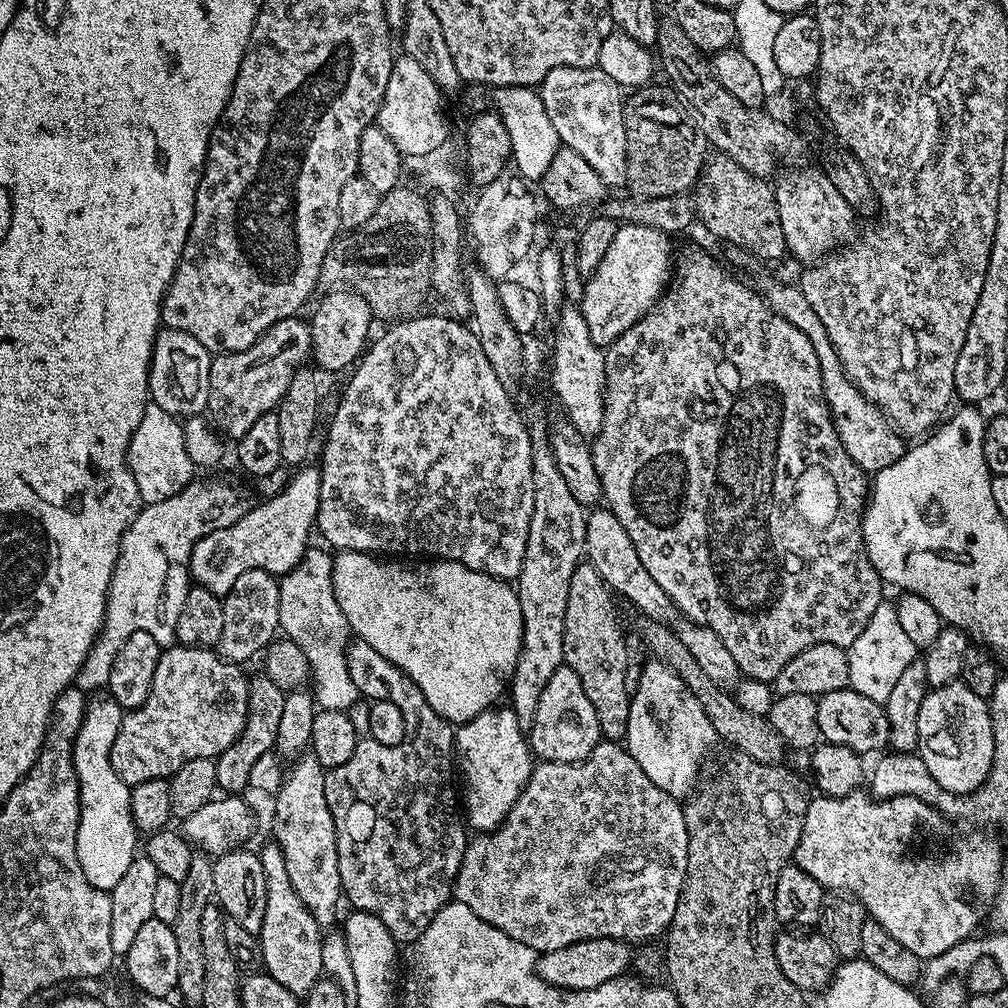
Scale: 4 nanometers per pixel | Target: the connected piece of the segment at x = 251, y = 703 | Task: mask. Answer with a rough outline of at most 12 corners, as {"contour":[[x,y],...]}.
{"contour":[[251,677],[242,734],[216,761],[224,794],[248,788],[250,770],[276,746],[285,692]]}

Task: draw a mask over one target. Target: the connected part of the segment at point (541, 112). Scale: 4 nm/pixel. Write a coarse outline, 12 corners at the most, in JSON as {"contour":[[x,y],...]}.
{"contour":[[535,87],[498,88],[511,163],[539,182],[562,147]]}

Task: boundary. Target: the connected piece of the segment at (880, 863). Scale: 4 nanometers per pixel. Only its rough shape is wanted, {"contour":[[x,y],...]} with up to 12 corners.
{"contour":[[913,796],[809,799],[796,865],[921,961],[1004,852]]}

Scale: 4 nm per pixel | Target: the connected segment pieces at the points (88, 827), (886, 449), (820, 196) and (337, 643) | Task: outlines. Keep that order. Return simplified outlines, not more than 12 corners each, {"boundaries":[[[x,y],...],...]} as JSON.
{"boundaries":[[[89,699],[74,742],[76,849],[111,893],[138,855],[130,785],[110,750],[125,709]],[[795,283],[772,284],[768,305],[820,334],[825,403],[843,448],[866,474],[893,465],[905,439],[844,372]],[[819,167],[774,184],[801,265],[857,239],[858,215]],[[331,555],[280,581],[279,631],[302,646],[320,708],[361,699]]]}

